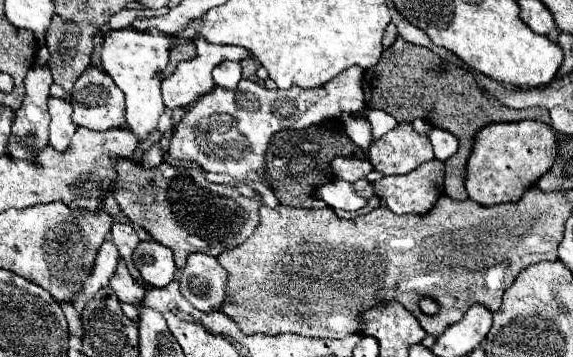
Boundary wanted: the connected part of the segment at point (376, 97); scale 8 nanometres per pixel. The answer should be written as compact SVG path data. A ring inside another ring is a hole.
M397 36L395 44L383 52L381 60L373 68L365 70L363 94L365 94L367 108L385 110L397 122L401 122L401 120L411 122L415 118L421 118L421 120L427 120L433 126L437 124L439 128L457 136L459 150L449 160L445 160L445 194L455 200L467 198L467 192L463 186L465 166L467 166L467 160L473 150L475 134L483 126L491 124L491 122L521 122L527 118L551 124L549 110L545 110L545 108L527 108L527 110L507 108L507 106L499 104L497 100L493 100L493 96L489 96L487 92L483 92L475 84L475 80L469 72L465 72L463 68L457 68L457 66L443 70L441 58L437 54L433 54L429 48L409 44L401 36ZM449 78L451 78L451 96L441 96L441 94L445 94L443 90L449 84Z

